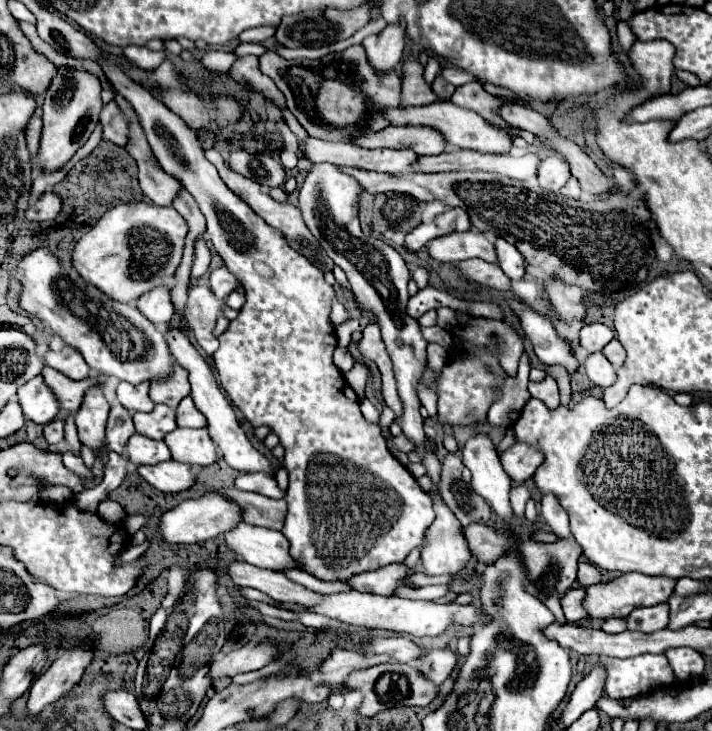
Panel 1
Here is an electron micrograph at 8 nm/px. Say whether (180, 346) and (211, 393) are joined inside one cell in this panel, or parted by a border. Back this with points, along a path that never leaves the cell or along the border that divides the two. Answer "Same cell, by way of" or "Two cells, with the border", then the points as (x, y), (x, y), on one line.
Same cell, by way of (200, 369)

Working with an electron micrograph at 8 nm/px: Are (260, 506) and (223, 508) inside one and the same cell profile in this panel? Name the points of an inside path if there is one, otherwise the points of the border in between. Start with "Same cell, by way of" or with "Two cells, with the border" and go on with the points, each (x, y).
Two cells, with the border (218, 491), (219, 494), (226, 494), (227, 498), (234, 500), (242, 508), (243, 520)

